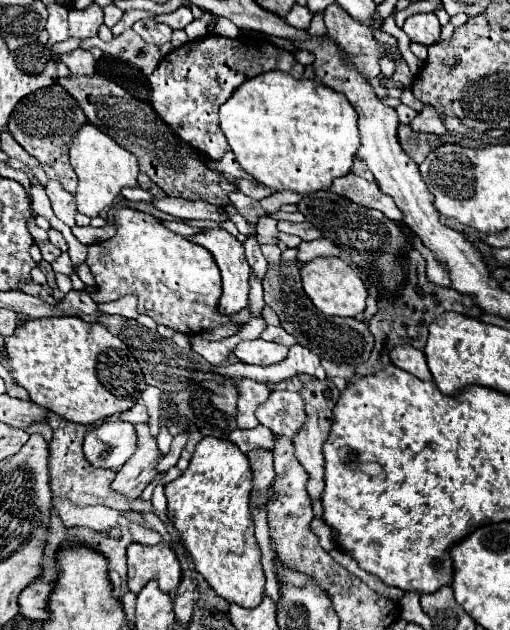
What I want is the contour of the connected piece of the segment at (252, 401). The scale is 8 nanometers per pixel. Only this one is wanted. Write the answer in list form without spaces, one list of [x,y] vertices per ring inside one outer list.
[[[235,378],[239,384],[239,414],[237,414],[237,426],[239,428],[255,428],[259,426],[259,420],[255,418],[255,408],[267,400],[267,394],[271,390],[265,384],[259,384],[249,378]]]

